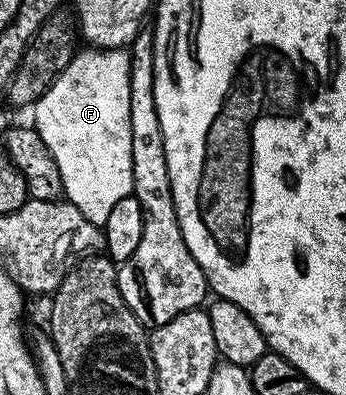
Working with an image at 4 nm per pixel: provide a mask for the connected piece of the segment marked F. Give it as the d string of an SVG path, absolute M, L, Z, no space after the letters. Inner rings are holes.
M87 47L76 52L75 58L69 63L69 67L65 67L65 71L61 71L61 75L57 75L57 79L49 87L49 91L45 91L45 95L41 95L41 99L35 102L33 112L35 112L35 121L33 128L39 133L41 139L45 143L45 147L52 153L53 159L57 163L57 171L60 172L61 183L63 184L62 196L70 201L73 207L77 207L77 211L81 211L84 222L88 226L102 227L105 219L109 219L109 214L113 212L113 206L121 203L121 199L132 196L131 188L133 187L133 135L129 127L129 63L131 62L131 54L126 48L122 49L96 49Z

